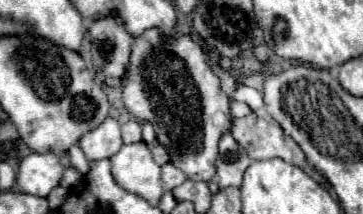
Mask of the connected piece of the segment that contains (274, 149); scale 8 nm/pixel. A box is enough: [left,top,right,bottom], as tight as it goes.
[231,114,333,192]

